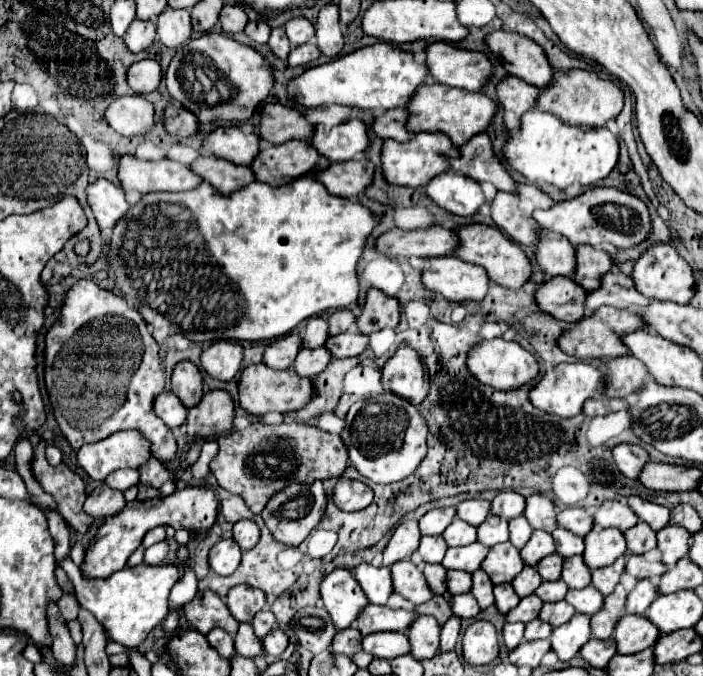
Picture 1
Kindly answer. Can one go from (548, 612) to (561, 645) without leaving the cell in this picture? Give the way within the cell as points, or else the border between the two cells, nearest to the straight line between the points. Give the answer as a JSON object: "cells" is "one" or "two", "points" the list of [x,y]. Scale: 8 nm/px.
{"cells":"two","points":[[553,628],[559,627],[560,625],[567,623],[570,619],[572,619],[572,617],[577,612]]}

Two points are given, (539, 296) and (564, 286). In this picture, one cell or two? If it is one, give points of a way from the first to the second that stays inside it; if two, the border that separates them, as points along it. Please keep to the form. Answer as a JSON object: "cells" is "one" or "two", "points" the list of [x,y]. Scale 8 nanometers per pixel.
{"cells":"one","points":[[551,295]]}

